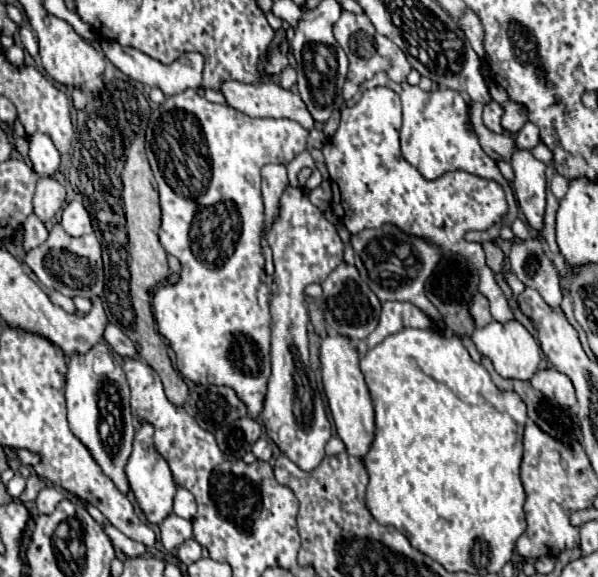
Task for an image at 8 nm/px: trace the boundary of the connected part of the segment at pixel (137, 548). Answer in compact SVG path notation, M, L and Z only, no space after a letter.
M107 524L107 526L103 526L103 530L105 530L105 534L109 536L109 540L113 542L113 546L117 546L119 550L123 550L123 554L127 554L129 558L143 556L143 554L147 552L147 548L145 548L141 542L135 542L135 540L131 540L131 538L127 538L127 536L121 534L115 526Z

